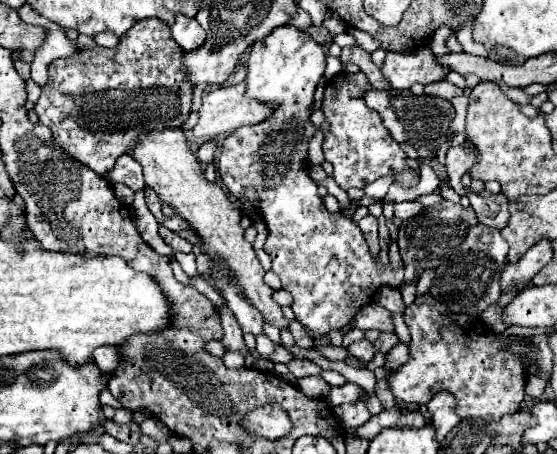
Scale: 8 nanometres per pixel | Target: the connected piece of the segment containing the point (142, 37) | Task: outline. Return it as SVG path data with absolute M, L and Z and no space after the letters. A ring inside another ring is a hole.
M158 18L140 20L120 38L116 50L98 46L94 50L78 50L70 58L54 60L48 66L48 82L34 104L34 112L38 114L40 124L52 130L54 142L64 152L106 178L114 168L116 158L132 148L132 140L136 140L140 128L178 128L188 118L192 88L188 88L188 82L184 80L182 54L184 50L172 38L170 26L160 24ZM90 82L104 82L104 90L94 90Z

